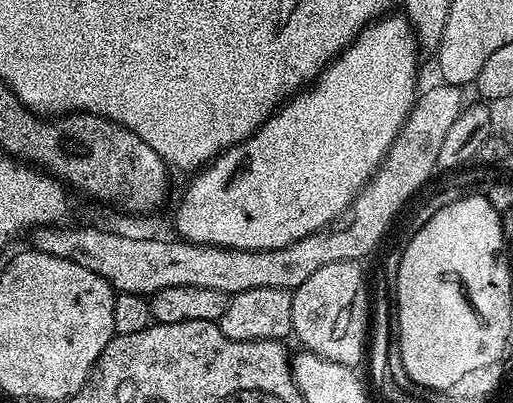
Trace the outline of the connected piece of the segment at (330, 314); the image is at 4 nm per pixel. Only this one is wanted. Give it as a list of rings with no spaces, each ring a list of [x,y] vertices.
[[[357,261],[333,262],[324,264],[324,268],[312,272],[304,284],[300,284],[293,291],[292,300],[292,334],[303,342],[305,349],[311,354],[320,356],[324,360],[332,360],[336,364],[344,364],[351,368],[363,365],[364,355],[368,350],[368,327],[372,321],[372,298],[368,293],[368,278],[362,275]]]

